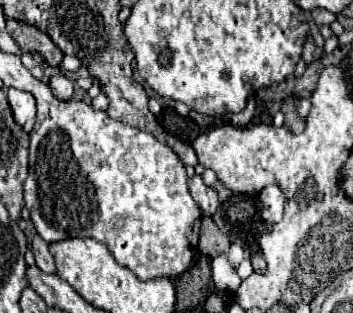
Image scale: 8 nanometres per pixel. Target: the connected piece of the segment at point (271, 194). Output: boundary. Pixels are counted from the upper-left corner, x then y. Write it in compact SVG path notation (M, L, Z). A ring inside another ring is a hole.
M267 185L259 193L259 199L261 199L261 205L263 205L261 217L269 223L277 223L283 217L283 207L285 207L285 195L279 189L279 185Z

